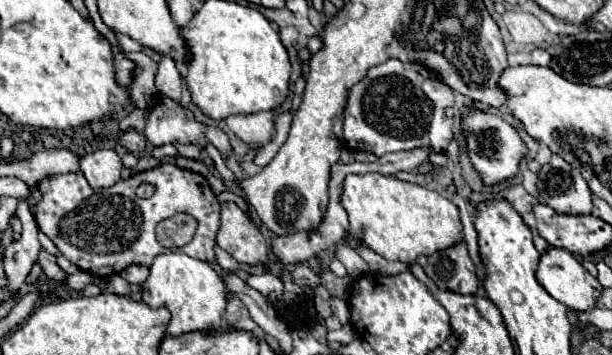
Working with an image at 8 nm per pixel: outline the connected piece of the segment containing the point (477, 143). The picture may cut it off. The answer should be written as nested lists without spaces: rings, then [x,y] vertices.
[[[471,108],[471,110],[467,110],[467,114],[461,120],[461,130],[467,140],[471,162],[487,184],[495,184],[499,180],[507,180],[507,178],[515,176],[515,172],[519,168],[519,160],[521,160],[521,156],[525,156],[525,146],[517,134],[517,130],[511,124],[503,122],[497,116],[483,114],[479,108]]]

